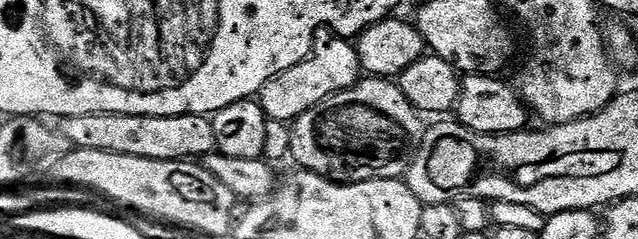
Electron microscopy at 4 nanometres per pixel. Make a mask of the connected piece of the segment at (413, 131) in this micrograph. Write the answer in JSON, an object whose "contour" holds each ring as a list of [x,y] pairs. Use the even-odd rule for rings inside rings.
{"contour":[[[364,78],[359,84],[355,84],[353,88],[342,90],[333,96],[327,96],[321,104],[314,106],[310,110],[306,110],[306,114],[294,121],[291,125],[292,131],[292,147],[291,159],[296,159],[301,169],[305,172],[313,172],[319,176],[325,176],[327,180],[338,184],[357,184],[358,182],[370,182],[371,180],[399,180],[407,173],[412,160],[416,157],[416,151],[420,148],[420,143],[426,131],[425,117],[416,111],[416,107],[406,98],[406,94],[402,94],[399,83],[393,82],[388,78]]]}

